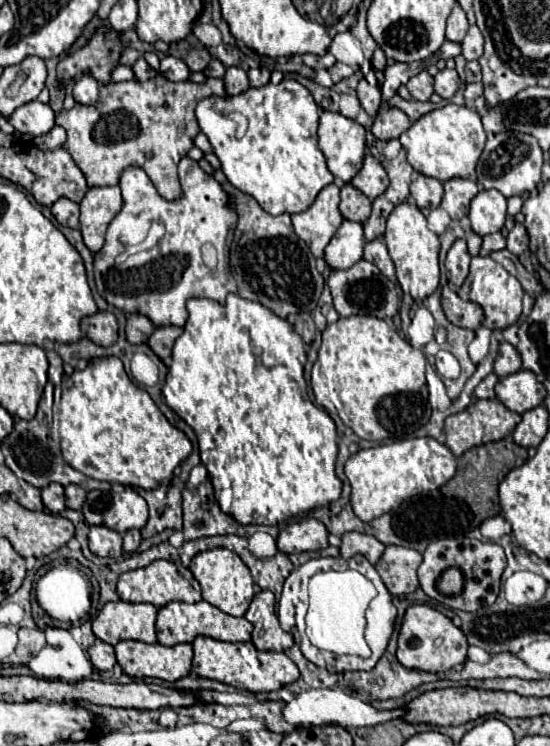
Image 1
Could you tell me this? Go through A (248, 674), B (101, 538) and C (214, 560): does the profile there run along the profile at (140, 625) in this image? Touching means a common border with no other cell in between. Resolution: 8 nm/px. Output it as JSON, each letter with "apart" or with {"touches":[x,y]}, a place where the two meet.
{"A":"apart","B":"apart","C":"apart"}

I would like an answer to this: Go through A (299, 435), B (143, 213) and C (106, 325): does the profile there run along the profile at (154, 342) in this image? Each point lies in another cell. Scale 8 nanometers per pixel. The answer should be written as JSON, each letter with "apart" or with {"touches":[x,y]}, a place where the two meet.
{"A":{"touches":[173,344]},"B":{"touches":[170,324]},"C":"apart"}

